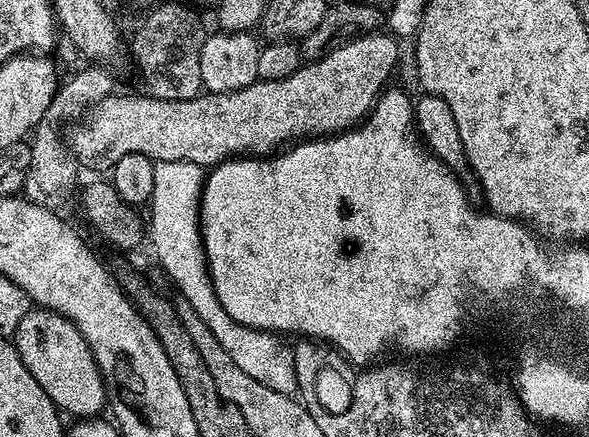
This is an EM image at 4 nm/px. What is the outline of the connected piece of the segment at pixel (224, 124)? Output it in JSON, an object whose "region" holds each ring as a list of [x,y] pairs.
{"region":[[[373,30],[347,39],[338,48],[303,63],[284,78],[257,79],[253,84],[235,92],[203,91],[187,100],[161,100],[147,94],[111,94],[85,117],[87,120],[75,130],[74,137],[69,137],[70,154],[83,169],[91,168],[94,174],[106,174],[116,166],[116,162],[120,162],[120,158],[124,158],[124,154],[144,154],[153,161],[196,162],[203,166],[213,166],[223,160],[268,156],[291,142],[333,136],[355,125],[369,113],[375,100],[387,87],[386,79],[393,74],[394,67],[398,64],[399,41],[393,35],[380,31]]]}

